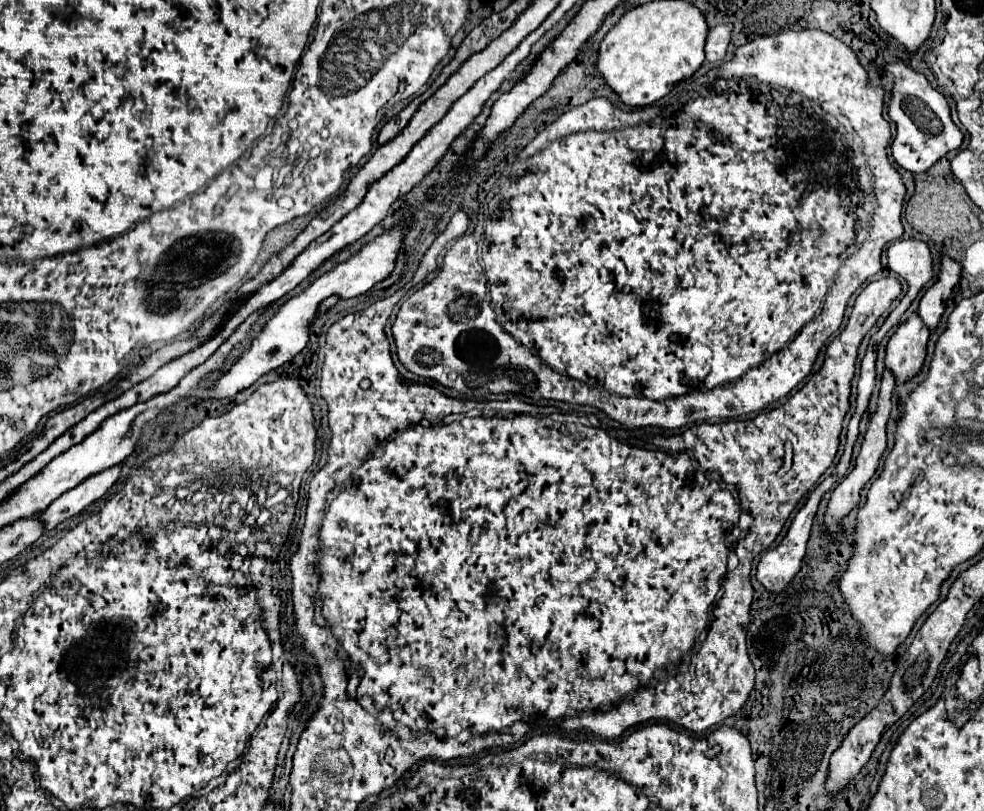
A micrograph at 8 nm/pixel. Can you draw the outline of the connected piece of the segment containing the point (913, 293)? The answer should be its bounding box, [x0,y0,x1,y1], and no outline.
[871,239,933,341]

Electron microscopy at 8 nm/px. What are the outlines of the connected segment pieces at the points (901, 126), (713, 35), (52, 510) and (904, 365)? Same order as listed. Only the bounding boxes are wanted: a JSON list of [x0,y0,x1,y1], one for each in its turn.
[[885,59,963,173],[705,25,731,63],[41,465,121,531],[885,313,931,385]]

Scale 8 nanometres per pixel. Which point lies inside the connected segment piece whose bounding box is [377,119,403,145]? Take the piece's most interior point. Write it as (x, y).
(391, 128)

